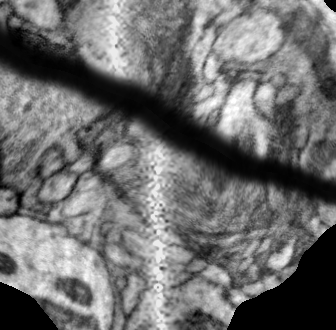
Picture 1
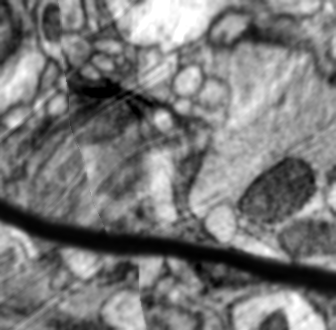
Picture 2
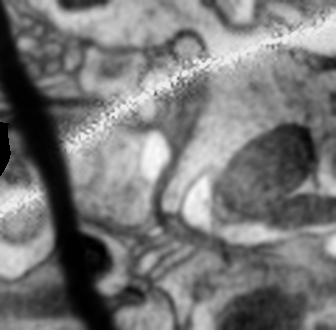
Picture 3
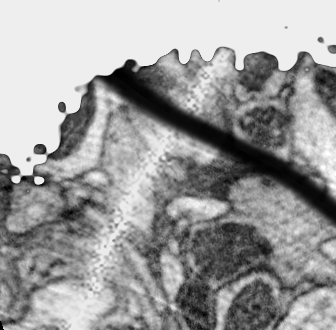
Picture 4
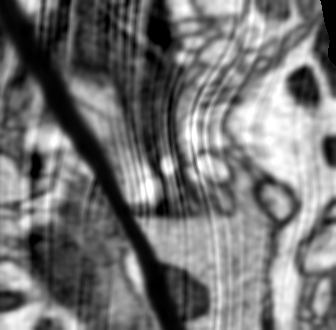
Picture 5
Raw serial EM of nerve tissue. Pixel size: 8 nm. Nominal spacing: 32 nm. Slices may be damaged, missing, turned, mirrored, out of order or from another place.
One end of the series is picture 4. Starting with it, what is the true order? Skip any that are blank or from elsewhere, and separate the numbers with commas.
4, 3, 5, 1, 2

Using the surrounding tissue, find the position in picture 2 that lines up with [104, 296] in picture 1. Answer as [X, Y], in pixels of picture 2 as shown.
[113, 1]

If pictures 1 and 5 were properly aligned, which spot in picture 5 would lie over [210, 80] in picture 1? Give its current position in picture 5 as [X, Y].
[53, 177]

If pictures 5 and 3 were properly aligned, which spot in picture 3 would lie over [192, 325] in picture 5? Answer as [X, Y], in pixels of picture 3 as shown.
[319, 144]

